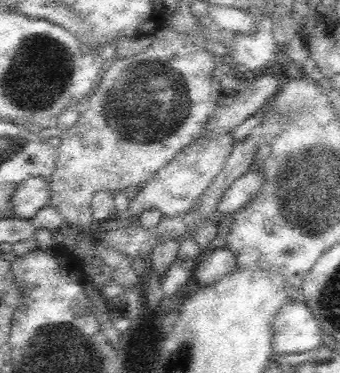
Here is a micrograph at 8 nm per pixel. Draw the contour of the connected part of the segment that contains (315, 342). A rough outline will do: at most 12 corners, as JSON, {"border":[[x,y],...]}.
{"border":[[289,302],[273,320],[271,348],[318,348],[324,331],[311,310]]}

